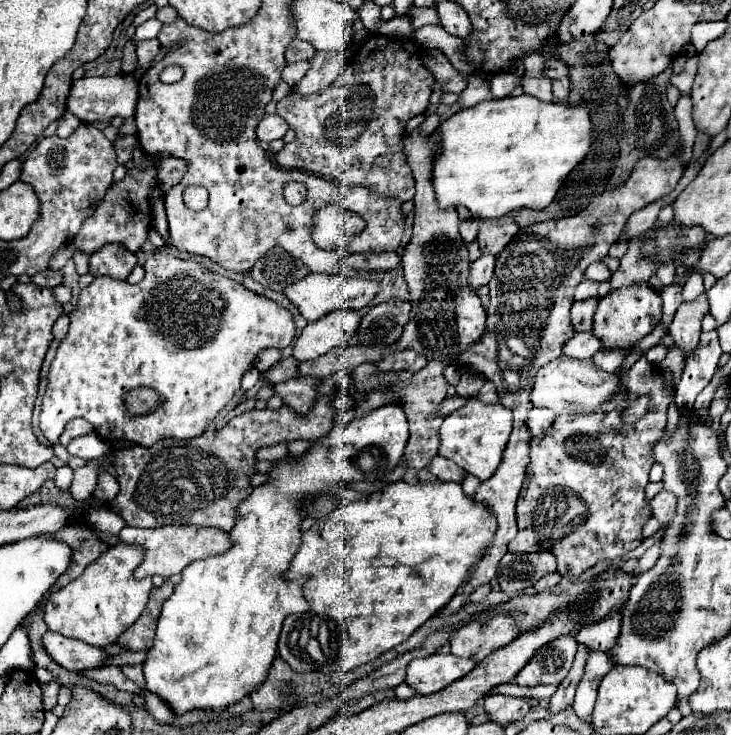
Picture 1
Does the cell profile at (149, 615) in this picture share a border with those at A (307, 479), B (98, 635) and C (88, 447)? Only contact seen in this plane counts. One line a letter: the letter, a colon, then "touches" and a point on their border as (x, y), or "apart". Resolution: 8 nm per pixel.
A: touches (158, 617)
B: touches (138, 617)
C: apart

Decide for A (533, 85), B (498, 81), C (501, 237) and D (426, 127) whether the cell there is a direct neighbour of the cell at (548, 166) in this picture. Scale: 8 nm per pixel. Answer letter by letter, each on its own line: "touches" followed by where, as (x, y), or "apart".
A: touches (537, 98)
B: touches (501, 98)
C: touches (497, 218)
D: touches (435, 128)

